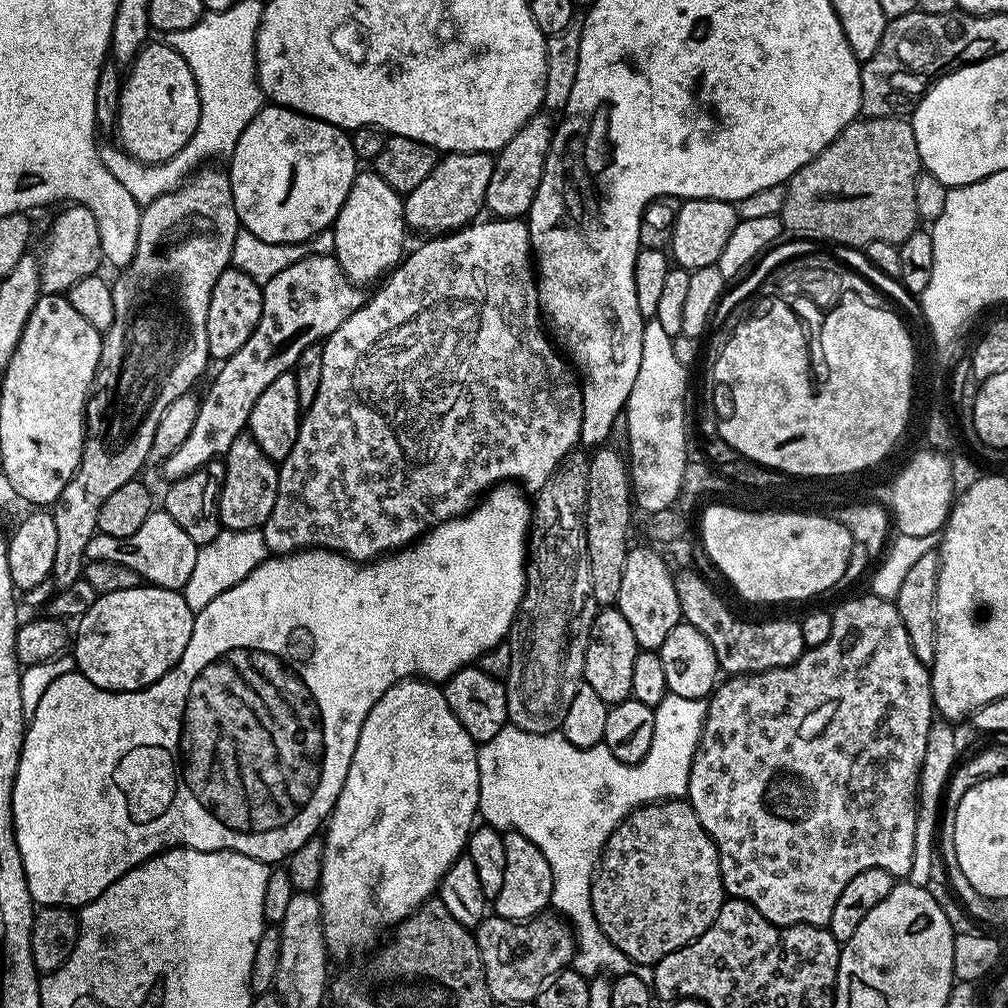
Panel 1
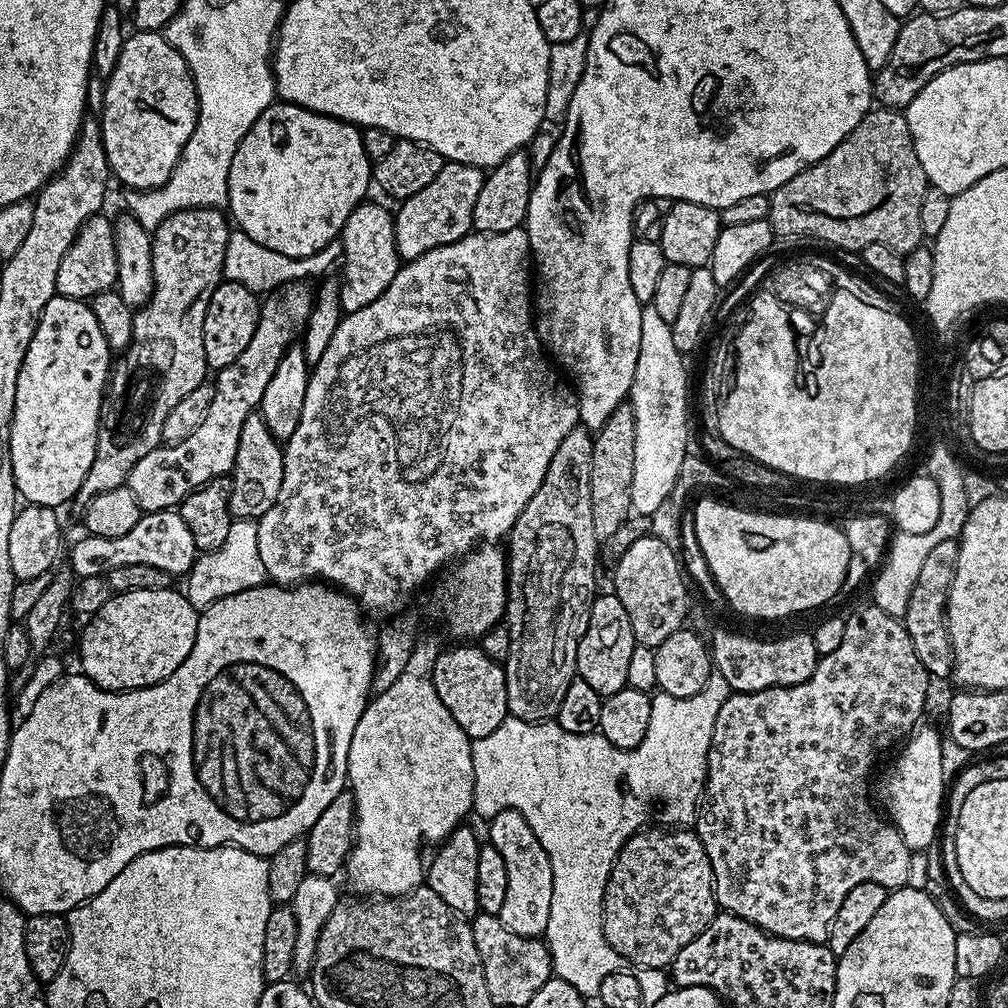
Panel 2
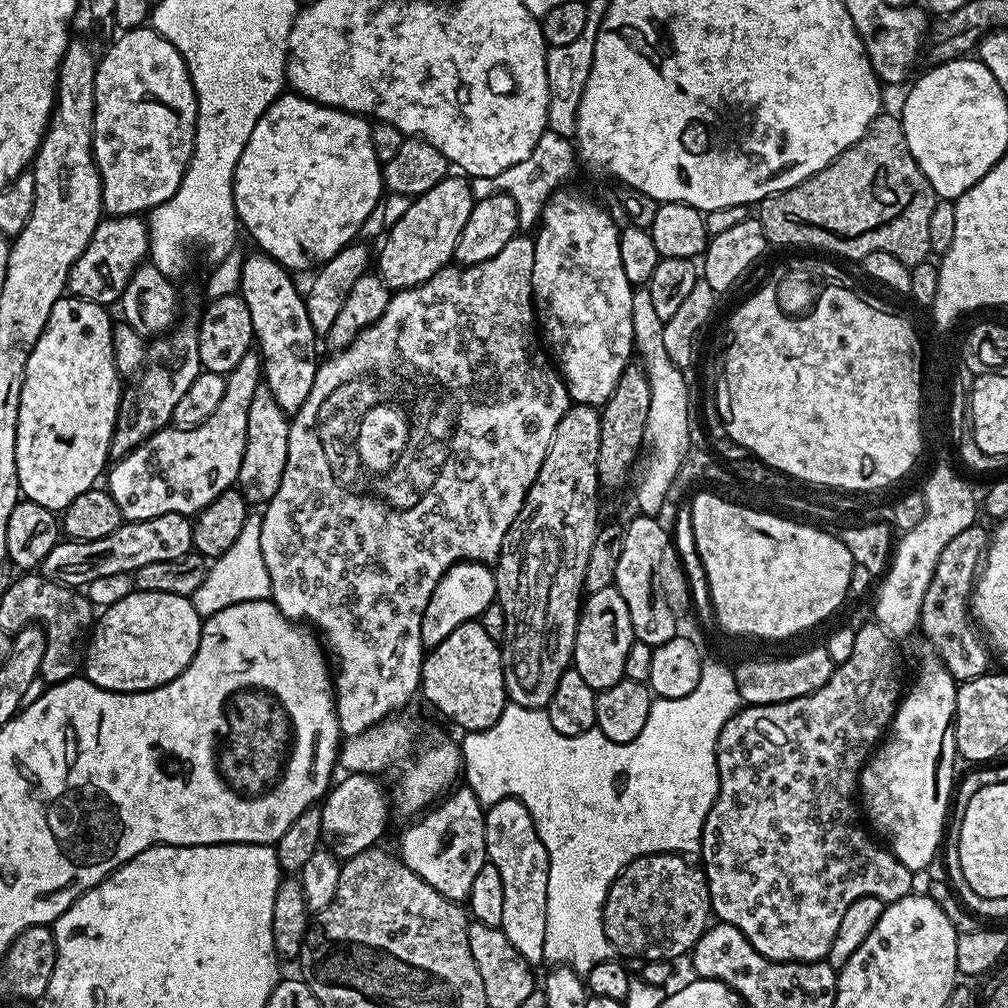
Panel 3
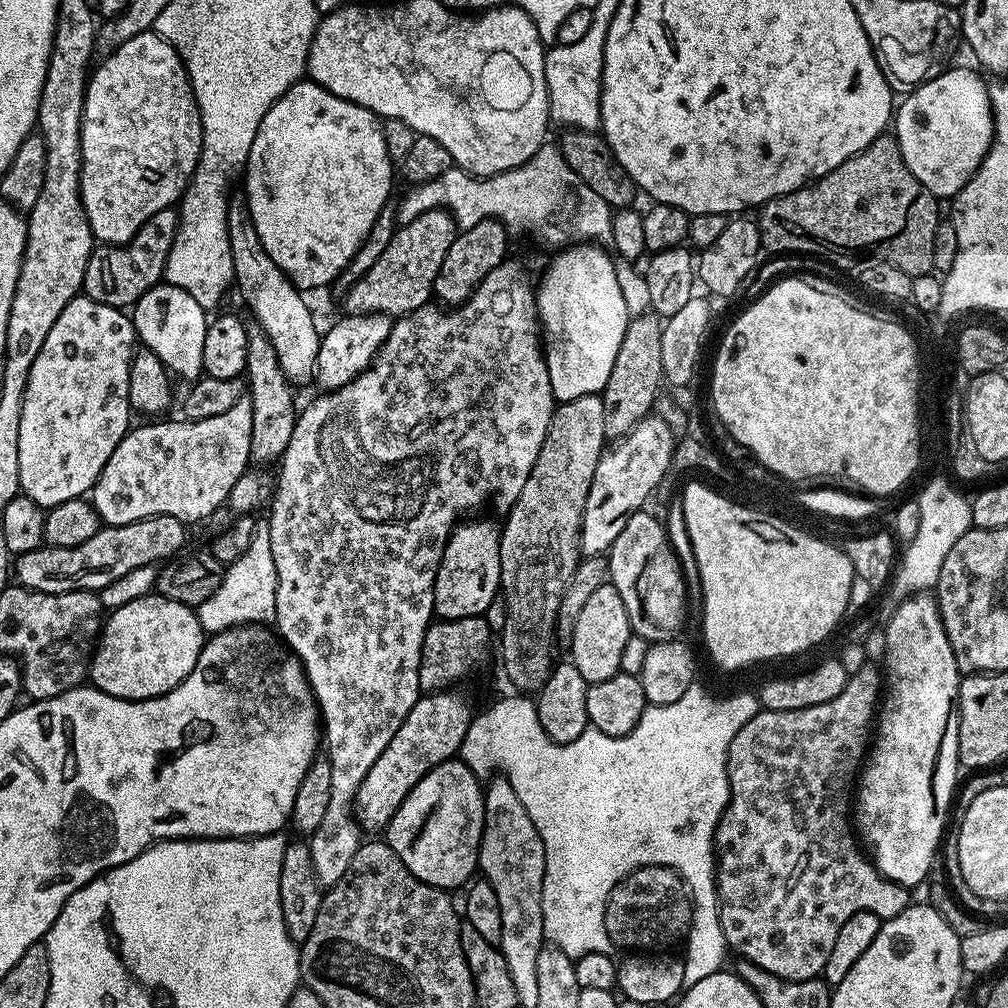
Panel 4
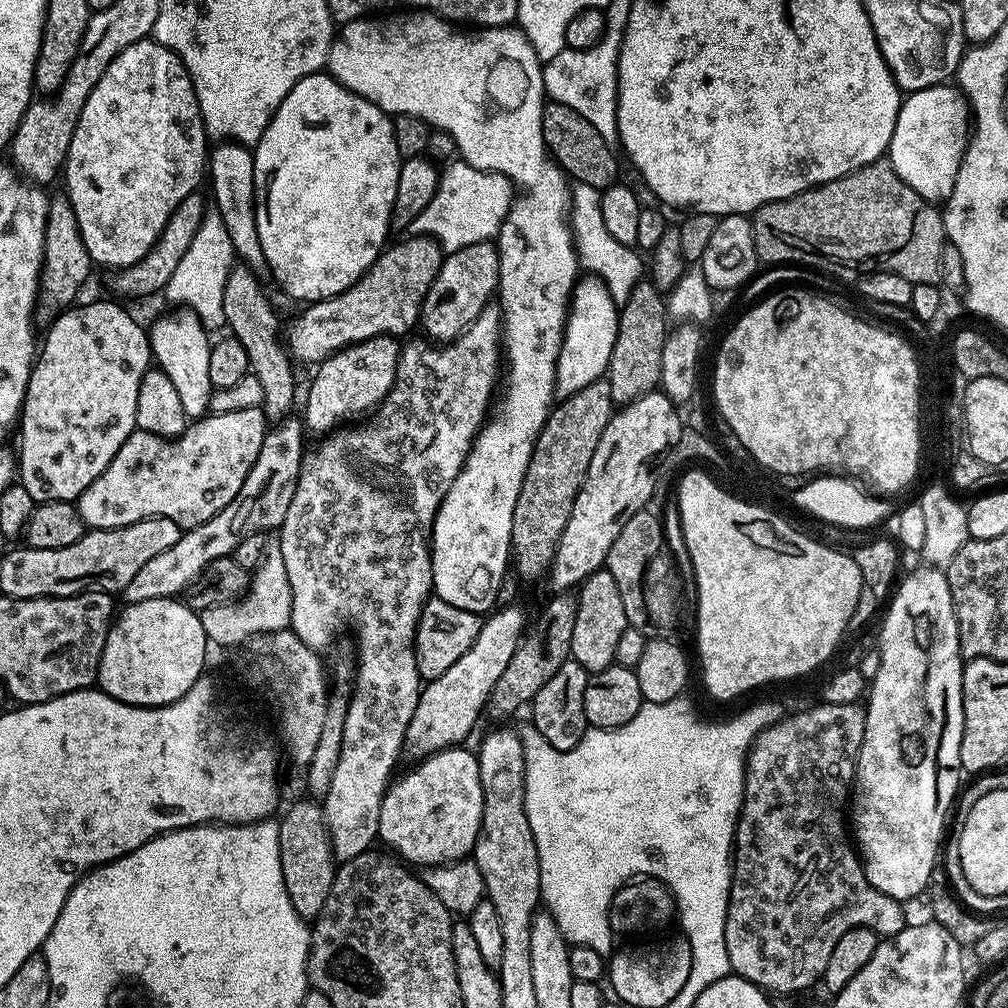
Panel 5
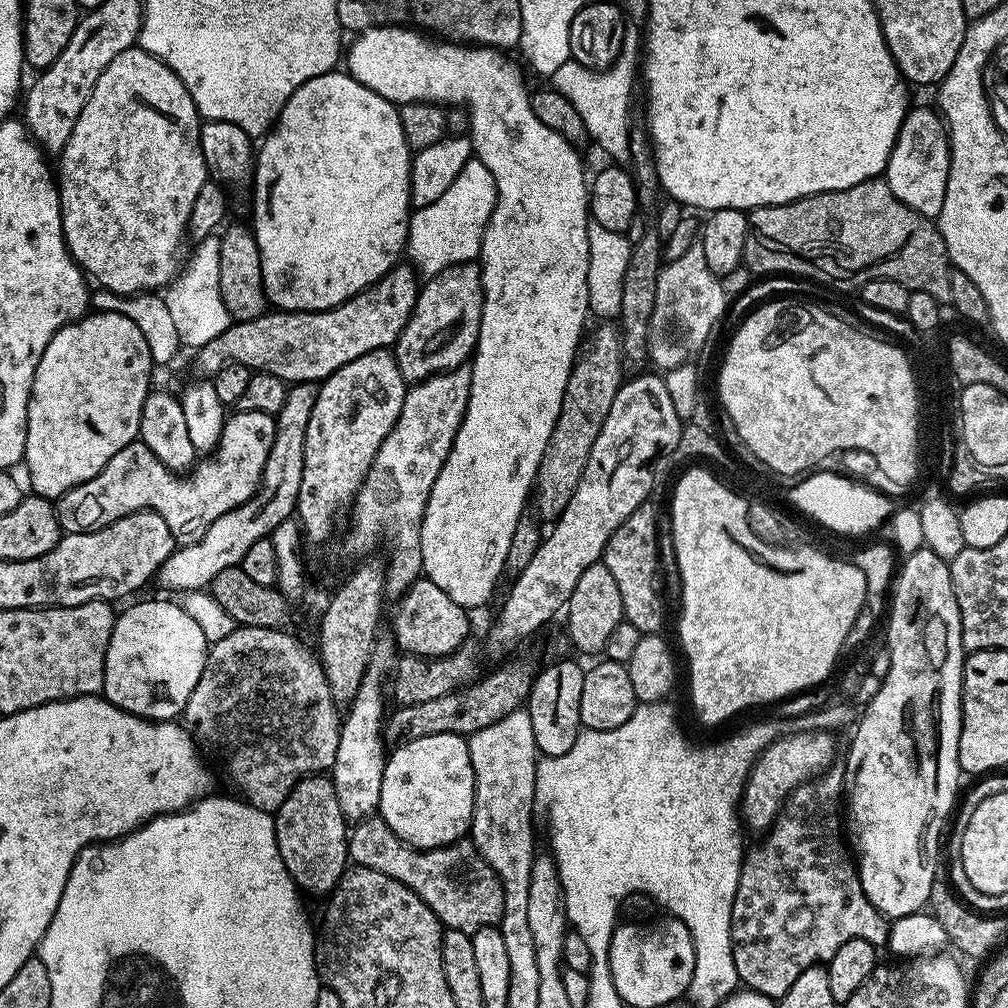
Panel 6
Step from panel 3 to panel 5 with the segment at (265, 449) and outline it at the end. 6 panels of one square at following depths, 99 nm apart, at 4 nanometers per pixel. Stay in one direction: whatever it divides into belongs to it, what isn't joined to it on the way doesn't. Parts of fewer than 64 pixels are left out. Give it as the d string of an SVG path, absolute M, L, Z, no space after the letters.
M237 263L226 278L222 294L222 310L227 331L242 342L251 375L258 378L264 391L263 409L269 421L279 422L290 416L296 400L296 376L292 373L294 361L282 343L282 324L276 317L276 308L260 285L261 277L246 264Z

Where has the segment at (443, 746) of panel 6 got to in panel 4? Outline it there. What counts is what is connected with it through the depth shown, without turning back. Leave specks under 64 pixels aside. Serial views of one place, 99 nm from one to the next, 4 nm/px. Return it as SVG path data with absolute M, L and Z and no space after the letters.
M453 758L434 766L406 794L402 806L394 814L386 829L386 842L398 854L398 858L410 870L410 874L417 876L435 888L453 890L463 889L477 875L480 867L480 843L484 833L484 788L481 777L475 776L464 761Z

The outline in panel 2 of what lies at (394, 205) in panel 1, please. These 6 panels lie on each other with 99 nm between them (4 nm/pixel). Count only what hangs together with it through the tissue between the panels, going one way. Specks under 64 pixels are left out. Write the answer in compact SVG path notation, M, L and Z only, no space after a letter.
M365 202L359 204L346 220L342 233L344 242L344 280L340 285L340 306L345 313L362 310L362 306L370 306L382 295L382 290L394 282L394 274L398 274L402 263L396 249L396 222L391 211L387 212L380 204Z

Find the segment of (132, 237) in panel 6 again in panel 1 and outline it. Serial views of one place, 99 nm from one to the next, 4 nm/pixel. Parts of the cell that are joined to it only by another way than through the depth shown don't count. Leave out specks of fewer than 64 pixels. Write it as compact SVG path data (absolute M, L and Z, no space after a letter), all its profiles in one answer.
M149 42L127 69L120 85L116 126L119 147L145 166L161 164L178 154L200 121L198 86L186 58L166 42Z

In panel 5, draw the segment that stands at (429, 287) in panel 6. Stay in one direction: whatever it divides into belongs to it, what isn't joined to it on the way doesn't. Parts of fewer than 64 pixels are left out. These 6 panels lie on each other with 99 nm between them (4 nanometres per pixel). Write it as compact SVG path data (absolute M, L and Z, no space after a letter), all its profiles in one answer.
M483 240L477 244L466 246L462 250L447 253L444 261L440 263L438 274L426 294L420 307L419 327L424 327L423 335L432 342L447 342L457 340L463 332L482 314L482 310L489 307L488 295L495 293L498 288L498 250L492 240Z

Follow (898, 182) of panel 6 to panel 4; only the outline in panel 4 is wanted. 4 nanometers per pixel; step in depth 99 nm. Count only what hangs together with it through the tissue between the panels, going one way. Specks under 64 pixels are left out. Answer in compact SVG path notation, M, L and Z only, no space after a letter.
M947 68L937 71L923 84L918 84L913 92L907 93L894 112L894 135L902 150L902 158L910 174L914 174L914 178L918 178L918 182L922 182L922 186L926 186L926 190L937 198L954 198L959 194L986 158L992 145L992 135L996 133L992 97L989 85L984 85L985 77L979 71L971 72L968 68Z

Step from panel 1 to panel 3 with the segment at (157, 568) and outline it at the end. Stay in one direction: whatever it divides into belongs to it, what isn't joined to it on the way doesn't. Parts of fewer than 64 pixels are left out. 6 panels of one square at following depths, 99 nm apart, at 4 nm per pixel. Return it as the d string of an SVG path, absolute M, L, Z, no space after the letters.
M162 514L149 520L134 520L121 523L114 534L106 534L106 538L97 540L61 539L46 554L41 562L39 575L48 580L59 580L69 586L87 586L94 578L102 578L106 574L129 574L136 572L150 562L166 562L174 558L182 558L193 551L192 520L178 514Z

